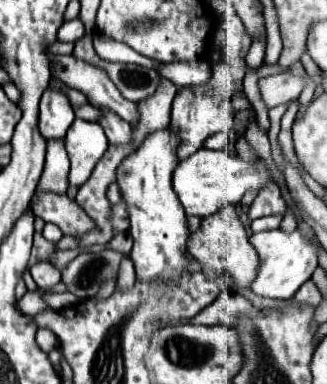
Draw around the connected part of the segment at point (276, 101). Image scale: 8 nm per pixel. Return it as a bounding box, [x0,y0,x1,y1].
[258,73,304,109]

